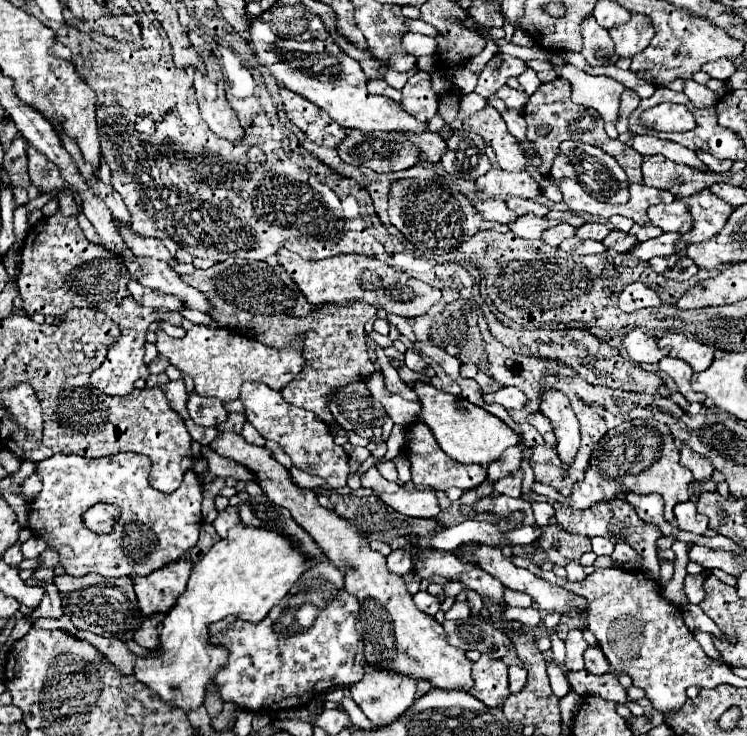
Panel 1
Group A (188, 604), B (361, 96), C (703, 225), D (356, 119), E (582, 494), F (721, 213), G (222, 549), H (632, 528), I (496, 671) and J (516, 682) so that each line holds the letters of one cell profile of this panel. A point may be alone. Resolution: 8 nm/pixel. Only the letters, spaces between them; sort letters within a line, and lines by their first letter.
A G
B D
C F
E
H
I
J

